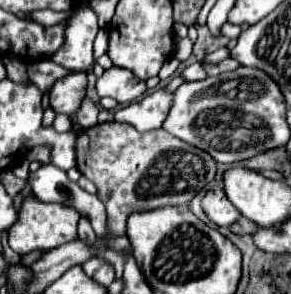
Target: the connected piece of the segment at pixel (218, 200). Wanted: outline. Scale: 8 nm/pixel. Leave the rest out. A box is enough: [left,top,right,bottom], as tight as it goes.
[203,187,239,227]

